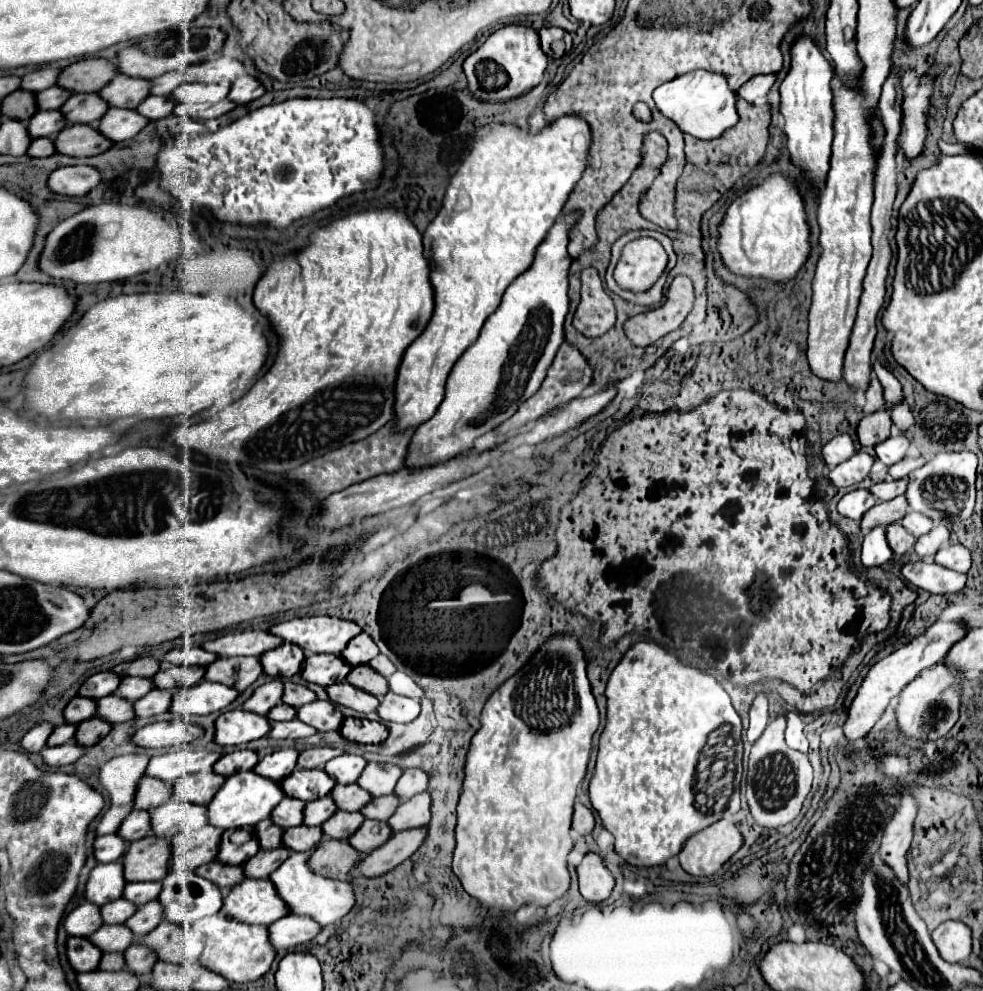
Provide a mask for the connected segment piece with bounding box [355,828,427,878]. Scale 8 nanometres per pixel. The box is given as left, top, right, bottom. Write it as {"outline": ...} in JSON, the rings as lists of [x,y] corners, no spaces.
{"outline":[[[413,828],[413,830],[407,830],[407,832],[393,834],[383,846],[365,854],[355,864],[357,874],[365,876],[365,878],[375,878],[375,876],[387,874],[397,864],[407,860],[421,846],[425,834],[427,834],[427,828]]]}

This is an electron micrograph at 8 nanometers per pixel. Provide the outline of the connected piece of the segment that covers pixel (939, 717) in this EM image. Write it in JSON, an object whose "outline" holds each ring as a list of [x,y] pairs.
{"outline":[[[937,664],[933,670],[921,672],[911,684],[907,684],[899,694],[899,702],[895,706],[901,734],[915,740],[943,738],[959,720],[959,682],[959,676],[955,680],[955,672],[951,672],[951,668],[947,668],[945,664]]]}

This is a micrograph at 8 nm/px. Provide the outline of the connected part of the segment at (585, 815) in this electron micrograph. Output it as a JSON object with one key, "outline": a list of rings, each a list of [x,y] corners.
{"outline":[[[575,802],[575,808],[573,808],[573,820],[571,820],[571,828],[585,836],[585,834],[591,834],[595,826],[595,818],[593,818],[593,812],[589,808],[585,808],[581,802]]]}

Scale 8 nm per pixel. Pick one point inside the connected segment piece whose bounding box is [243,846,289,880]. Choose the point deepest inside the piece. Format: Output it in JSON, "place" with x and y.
{"place":[262,864]}

